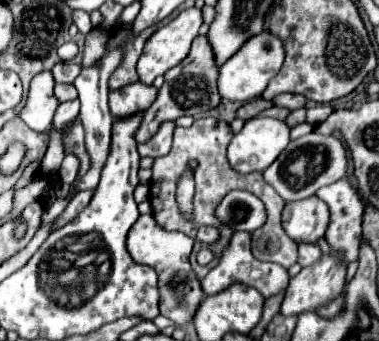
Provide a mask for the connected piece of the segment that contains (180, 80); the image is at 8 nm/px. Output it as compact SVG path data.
M198 36L194 40L190 54L186 56L186 60L182 60L180 66L174 66L172 70L168 70L164 74L164 78L166 80L164 80L164 86L158 90L156 102L142 114L140 128L134 134L136 142L148 142L150 136L156 134L158 126L166 120L176 120L180 116L200 116L200 112L204 114L222 104L222 96L220 96L218 84L216 84L218 82L218 66L216 66L214 52L212 52L212 46L206 36Z

